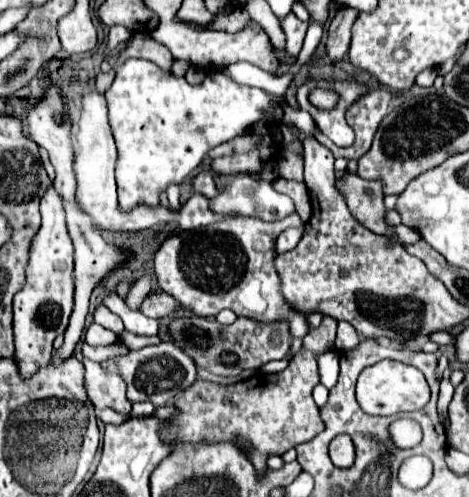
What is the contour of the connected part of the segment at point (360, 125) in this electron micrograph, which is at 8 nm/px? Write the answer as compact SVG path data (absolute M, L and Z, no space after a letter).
M385 87L379 89L369 89L357 103L349 105L349 111L345 113L347 123L353 127L357 139L351 147L337 147L329 139L321 139L325 147L333 151L335 157L345 157L345 159L359 159L363 157L373 141L373 135L381 123L381 119L389 113L391 105L395 103L395 93L387 91Z

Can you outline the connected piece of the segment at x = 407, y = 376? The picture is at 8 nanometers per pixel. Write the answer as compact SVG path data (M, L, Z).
M383 359L371 367L365 367L357 379L357 403L367 415L395 415L417 411L429 401L429 385L421 371L411 365Z

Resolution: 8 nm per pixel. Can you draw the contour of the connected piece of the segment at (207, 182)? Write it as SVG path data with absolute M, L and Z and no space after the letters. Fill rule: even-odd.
M201 171L193 181L191 181L193 189L201 195L205 195L207 199L215 199L219 195L219 189L217 189L217 183L215 183L215 175L213 171Z

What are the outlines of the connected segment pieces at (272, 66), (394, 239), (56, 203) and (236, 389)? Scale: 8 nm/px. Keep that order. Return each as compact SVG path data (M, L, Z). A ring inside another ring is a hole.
M163 19L151 35L153 35L153 39L157 39L165 47L169 47L169 51L175 59L183 59L183 61L187 61L199 69L211 69L217 65L227 67L227 65L237 63L237 61L249 61L271 75L275 75L279 69L279 57L277 57L275 49L271 45L267 33L263 31L263 27L255 21L249 21L237 33L227 33L227 31L207 31L203 27L189 25L189 23L183 23L179 19Z
M393 225L393 231L385 235L387 239L387 247L391 245L401 245L401 247L407 247L407 245L413 245L421 239L421 235L417 231L413 231L411 227L405 227L405 225Z
M49 187L45 197L40 201L41 229L33 239L31 253L29 253L29 265L25 271L25 287L13 297L13 329L15 329L15 355L17 359L17 371L21 371L21 379L31 379L41 367L49 365L51 353L53 353L53 341L59 333L65 333L69 315L73 311L73 243L67 233L65 225L65 211L63 201L55 187Z
M325 317L317 329L311 329L309 335L303 337L301 351L281 373L255 375L235 385L217 385L197 379L181 397L175 399L179 415L171 417L171 427L163 433L165 439L179 439L181 443L199 443L207 439L211 443L233 441L249 455L257 471L263 471L267 455L281 455L323 431L319 407L315 405L311 391L319 383L317 357L329 351L329 341L335 341L335 331L337 321ZM319 341L325 345L319 345ZM237 437L241 437L243 443L239 443Z

